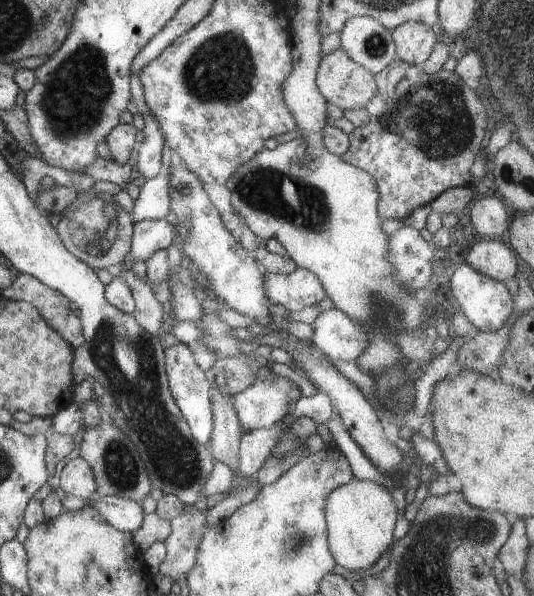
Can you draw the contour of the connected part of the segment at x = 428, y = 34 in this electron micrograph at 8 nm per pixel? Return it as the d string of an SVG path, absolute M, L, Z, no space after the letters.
M406 21L398 25L392 30L392 36L397 48L397 60L411 65L422 64L441 39L429 24L418 21Z

